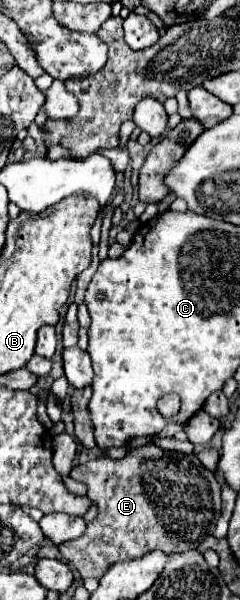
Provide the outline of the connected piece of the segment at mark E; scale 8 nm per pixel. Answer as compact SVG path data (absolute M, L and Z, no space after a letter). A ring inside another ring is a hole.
M149 443L133 449L123 459L97 457L87 461L85 465L77 465L71 471L71 477L83 481L89 487L87 497L99 505L99 515L95 521L87 523L85 533L79 539L65 541L59 545L61 555L75 565L83 579L101 579L109 565L125 561L127 557L141 557L141 553L153 549L161 549L167 553L197 549L203 537L213 533L221 513L221 483L213 471L201 465L195 453L171 453Z

